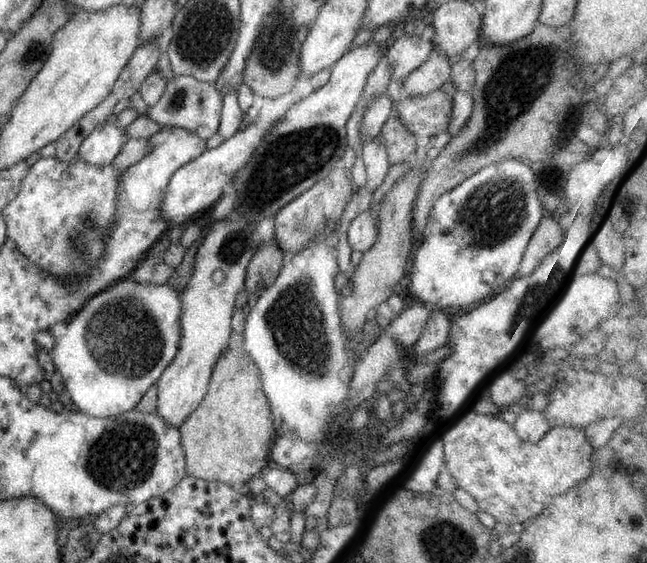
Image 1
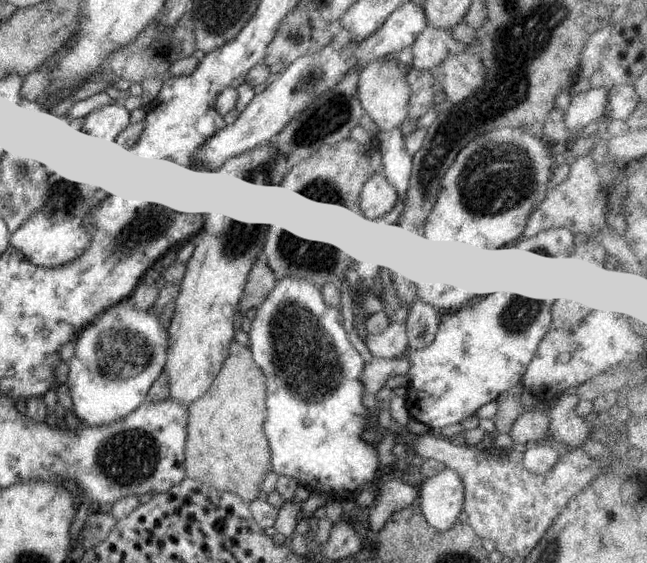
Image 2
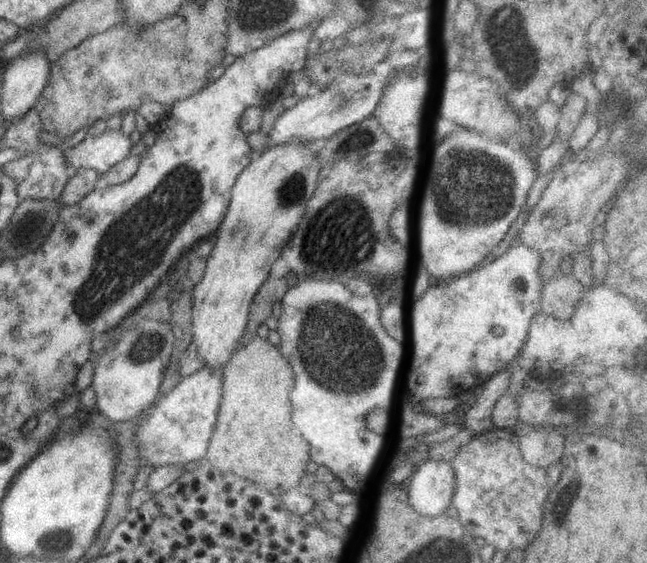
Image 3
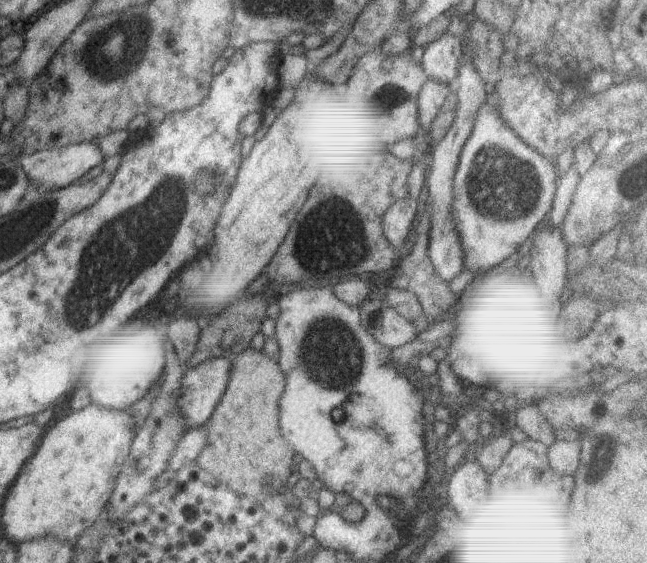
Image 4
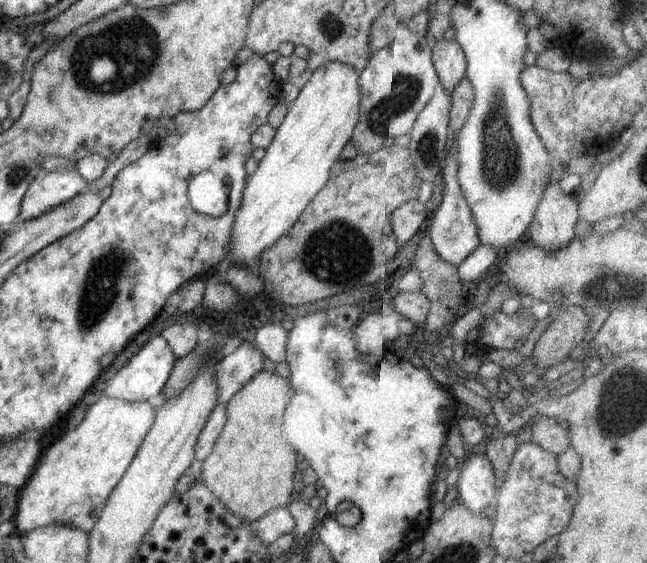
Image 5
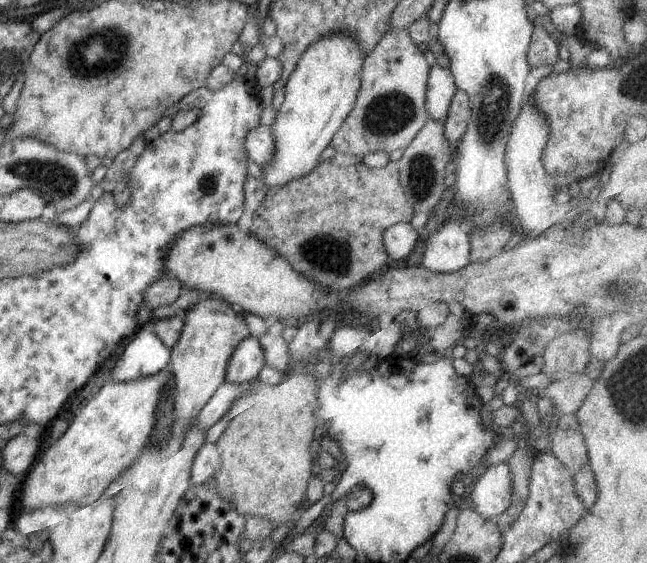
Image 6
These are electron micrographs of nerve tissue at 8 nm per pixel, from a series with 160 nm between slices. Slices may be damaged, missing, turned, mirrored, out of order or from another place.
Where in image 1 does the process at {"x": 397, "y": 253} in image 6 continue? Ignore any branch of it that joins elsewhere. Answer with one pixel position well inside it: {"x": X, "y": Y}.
{"x": 364, "y": 231}

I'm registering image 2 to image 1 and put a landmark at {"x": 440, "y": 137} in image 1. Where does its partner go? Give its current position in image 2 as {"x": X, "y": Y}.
{"x": 443, "y": 95}

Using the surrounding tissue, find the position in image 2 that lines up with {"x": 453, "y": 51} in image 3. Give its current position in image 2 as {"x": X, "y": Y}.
{"x": 485, "y": 34}

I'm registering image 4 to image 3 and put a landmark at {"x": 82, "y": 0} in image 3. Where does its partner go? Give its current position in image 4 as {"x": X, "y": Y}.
{"x": 73, "y": 0}

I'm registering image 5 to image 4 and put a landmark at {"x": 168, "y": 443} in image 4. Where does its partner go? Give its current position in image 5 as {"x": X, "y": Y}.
{"x": 168, "y": 451}

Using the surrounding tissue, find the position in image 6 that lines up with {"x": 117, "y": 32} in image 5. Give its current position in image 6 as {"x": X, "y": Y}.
{"x": 105, "y": 30}

